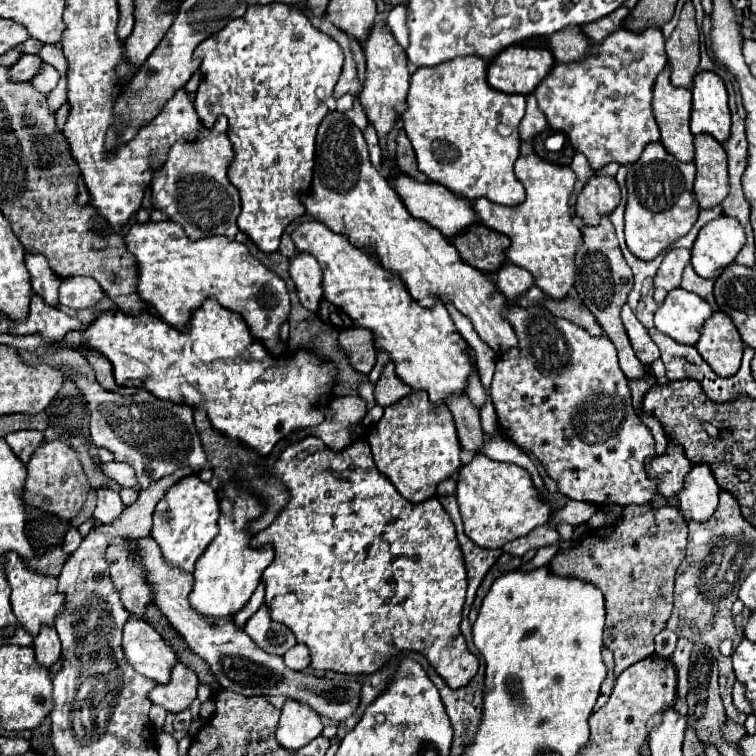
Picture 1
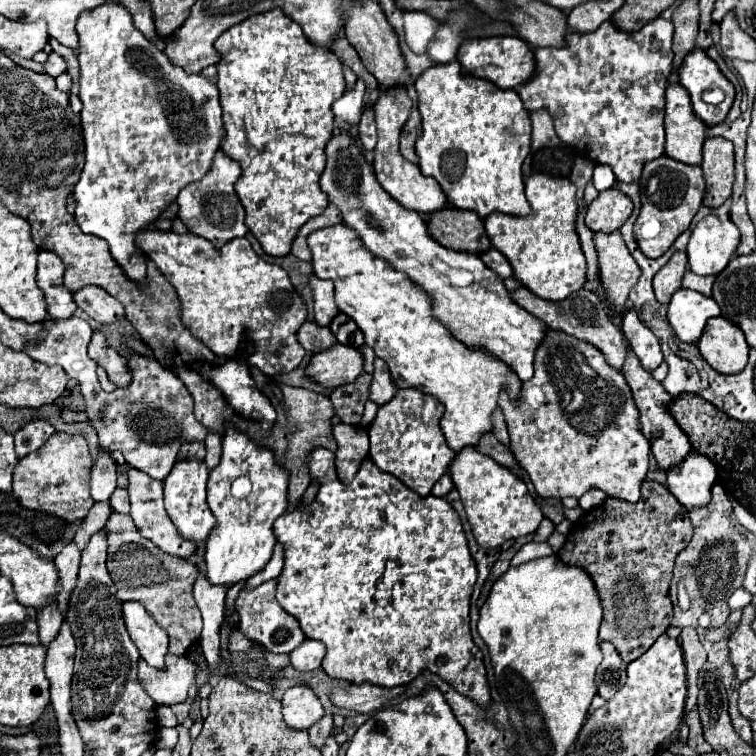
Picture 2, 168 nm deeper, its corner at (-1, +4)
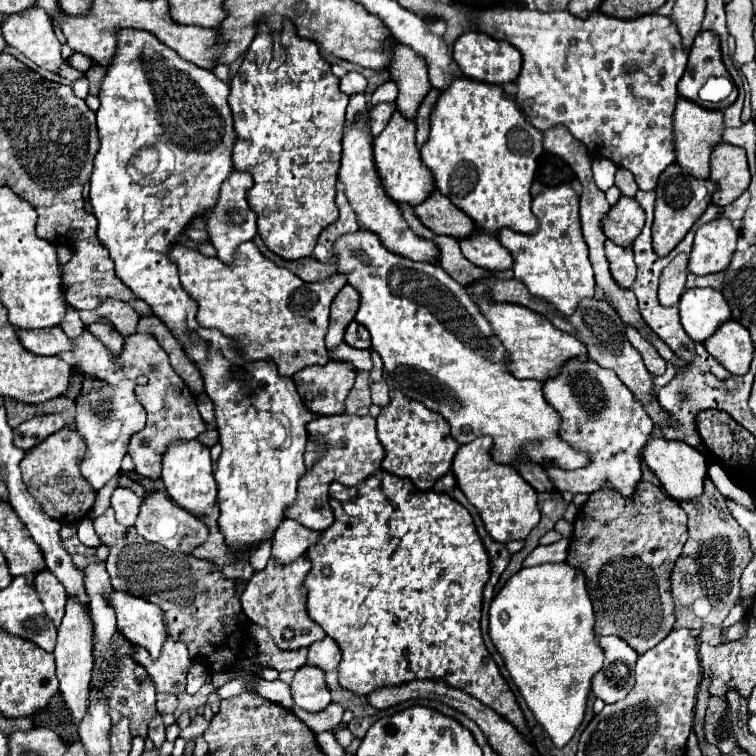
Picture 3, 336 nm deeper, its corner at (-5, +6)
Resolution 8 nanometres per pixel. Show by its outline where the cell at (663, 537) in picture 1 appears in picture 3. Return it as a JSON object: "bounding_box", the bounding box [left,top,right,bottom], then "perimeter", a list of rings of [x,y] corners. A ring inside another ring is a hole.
{"bounding_box":[567,481,687,655],"perimeter":[[[641,481],[637,497],[621,497],[617,491],[597,489],[579,509],[575,529],[569,545],[567,565],[585,573],[587,591],[595,609],[595,635],[617,635],[627,641],[639,655],[655,647],[673,629],[673,599],[669,575],[687,541],[687,515],[675,499],[665,495],[659,487]]]}

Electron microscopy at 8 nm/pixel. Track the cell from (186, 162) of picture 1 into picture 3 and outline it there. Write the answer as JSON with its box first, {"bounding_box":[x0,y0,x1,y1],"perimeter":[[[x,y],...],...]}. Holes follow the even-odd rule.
{"bounding_box":[207,171,257,263],"perimeter":[[[233,171],[231,177],[223,183],[221,193],[219,193],[219,201],[217,207],[213,211],[207,213],[207,229],[211,235],[211,243],[217,249],[217,257],[223,263],[231,263],[235,249],[253,239],[257,233],[257,215],[251,211],[251,207],[247,205],[247,191],[253,187],[253,177],[249,173],[241,173],[241,171]]]}

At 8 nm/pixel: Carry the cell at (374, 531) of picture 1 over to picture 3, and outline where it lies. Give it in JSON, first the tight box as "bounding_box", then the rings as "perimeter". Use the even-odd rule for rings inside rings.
{"bounding_box":[305,471,533,743],"perimeter":[[[379,471],[377,475],[365,479],[363,483],[359,483],[355,487],[345,487],[341,483],[333,483],[331,493],[329,493],[329,503],[331,503],[331,509],[335,513],[335,523],[321,533],[321,539],[319,539],[317,545],[307,549],[307,557],[313,563],[313,569],[309,571],[309,575],[305,579],[305,587],[307,587],[307,609],[309,609],[311,619],[317,621],[325,629],[325,633],[343,651],[343,659],[341,659],[339,669],[337,669],[341,687],[353,691],[355,695],[369,695],[379,687],[395,687],[395,685],[409,683],[409,681],[415,681],[415,679],[419,679],[419,681],[441,679],[447,685],[457,687],[457,689],[469,693],[471,697],[479,699],[485,707],[493,709],[505,721],[509,721],[529,743],[533,743],[533,737],[531,737],[531,731],[527,729],[521,707],[517,705],[515,695],[509,689],[507,681],[501,677],[497,663],[489,657],[489,651],[487,651],[487,647],[483,643],[483,637],[481,637],[481,603],[483,603],[485,583],[491,577],[491,565],[489,565],[489,555],[485,553],[485,545],[483,545],[481,537],[477,535],[477,529],[473,525],[473,517],[469,515],[469,511],[465,507],[461,507],[447,493],[419,491],[409,479],[393,477],[385,471]]]}

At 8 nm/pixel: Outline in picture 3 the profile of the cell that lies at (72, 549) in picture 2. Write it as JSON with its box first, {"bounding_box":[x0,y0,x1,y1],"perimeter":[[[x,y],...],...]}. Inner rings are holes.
{"bounding_box":[53,597,93,723],"perimeter":[[[69,597],[67,607],[65,607],[65,617],[59,625],[59,639],[57,647],[53,651],[55,663],[57,663],[57,679],[59,679],[59,689],[63,693],[63,699],[73,715],[73,723],[79,723],[81,717],[87,711],[89,705],[89,683],[91,683],[91,669],[93,669],[93,641],[91,641],[91,621],[81,609],[81,605]]]}

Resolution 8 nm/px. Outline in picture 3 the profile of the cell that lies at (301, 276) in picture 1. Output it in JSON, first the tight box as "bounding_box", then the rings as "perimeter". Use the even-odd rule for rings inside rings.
{"bounding_box":[325,285,359,351],"perimeter":[[[345,285],[337,293],[337,297],[333,299],[333,303],[331,303],[331,323],[329,323],[329,331],[327,331],[327,337],[325,337],[329,351],[335,351],[335,347],[343,343],[345,329],[355,319],[357,305],[359,305],[357,289],[353,289],[351,285]]]}

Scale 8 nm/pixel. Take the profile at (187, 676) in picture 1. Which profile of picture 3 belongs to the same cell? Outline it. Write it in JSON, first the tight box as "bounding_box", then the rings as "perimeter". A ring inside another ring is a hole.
{"bounding_box":[131,637,191,695],"perimeter":[[[167,637],[161,655],[157,659],[151,659],[147,649],[137,647],[131,657],[135,657],[135,661],[147,669],[155,689],[159,693],[173,693],[179,695],[185,691],[185,677],[191,665],[189,653],[187,653],[187,645],[181,641],[173,641],[171,637]]]}

